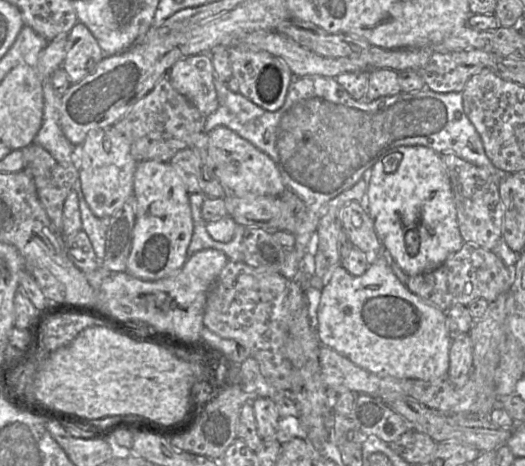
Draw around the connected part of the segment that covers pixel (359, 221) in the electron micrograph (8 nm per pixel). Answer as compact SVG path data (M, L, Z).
M360 202L348 203L341 210L340 217L344 233L355 246L365 253L369 265L381 253L384 254L384 247L376 233L374 221L368 209L365 209Z

